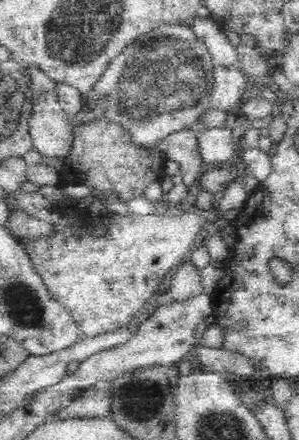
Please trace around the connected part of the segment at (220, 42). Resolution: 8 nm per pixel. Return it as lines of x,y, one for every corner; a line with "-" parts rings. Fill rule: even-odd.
207,17
198,18
192,26
194,34
204,41
210,53
213,65
222,67
235,67
238,65
238,50
226,39
224,31

